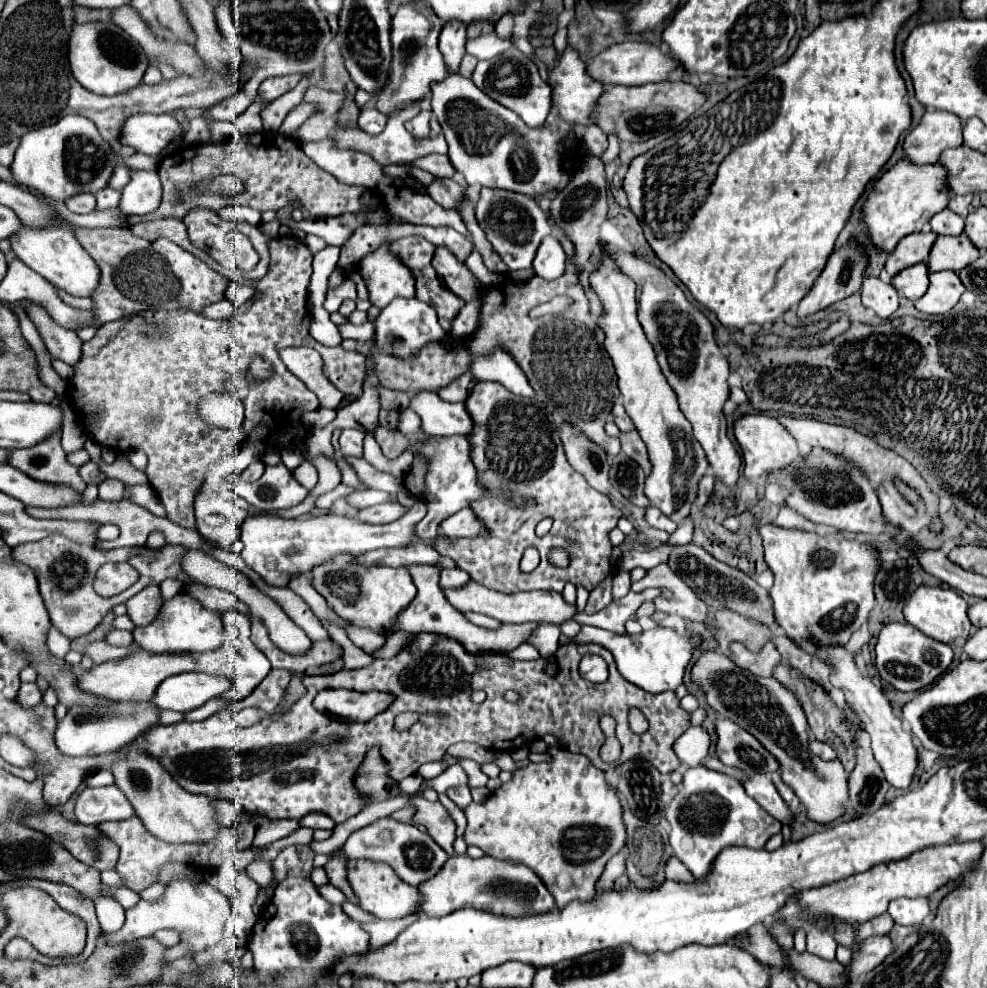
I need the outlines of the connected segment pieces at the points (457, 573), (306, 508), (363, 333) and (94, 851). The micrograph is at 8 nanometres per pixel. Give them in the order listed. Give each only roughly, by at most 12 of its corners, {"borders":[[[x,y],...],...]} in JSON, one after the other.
{"borders":[[[443,569],[441,587],[465,587],[469,573],[463,569]],[[329,459],[313,461],[319,483],[293,509],[265,515],[297,519],[315,507],[323,493],[341,483],[341,471]],[[337,325],[343,339],[369,341],[373,339],[373,325]],[[59,811],[25,825],[63,845],[77,861],[113,869],[119,851],[97,825],[71,823]]]}

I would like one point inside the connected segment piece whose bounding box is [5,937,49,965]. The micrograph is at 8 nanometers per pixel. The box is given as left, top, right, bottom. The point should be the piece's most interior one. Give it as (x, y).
(18, 948)

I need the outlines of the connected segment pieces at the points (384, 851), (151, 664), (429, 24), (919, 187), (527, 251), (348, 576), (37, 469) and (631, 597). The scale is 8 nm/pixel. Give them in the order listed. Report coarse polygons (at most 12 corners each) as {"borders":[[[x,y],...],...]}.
{"borders":[[[381,817],[349,835],[343,857],[387,863],[409,885],[447,853],[409,823]],[[225,651],[131,655],[81,671],[77,687],[109,701],[149,701],[185,671],[223,673]],[[401,3],[391,21],[391,83],[375,107],[393,115],[449,75],[441,19]],[[897,161],[865,203],[893,251],[949,203],[945,167]],[[483,187],[475,215],[511,271],[531,268],[549,219],[533,197]],[[341,555],[313,585],[355,627],[385,635],[413,601],[405,567],[351,567]],[[61,433],[9,451],[9,463],[39,481],[87,487],[61,449]],[[661,589],[629,591],[595,615],[577,613],[575,621],[625,633],[625,623],[643,601]]]}

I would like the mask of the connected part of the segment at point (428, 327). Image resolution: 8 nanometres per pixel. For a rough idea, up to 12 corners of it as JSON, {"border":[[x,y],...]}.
{"border":[[393,299],[375,319],[381,353],[409,357],[445,339],[429,303]]}

